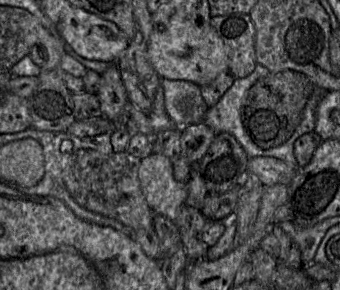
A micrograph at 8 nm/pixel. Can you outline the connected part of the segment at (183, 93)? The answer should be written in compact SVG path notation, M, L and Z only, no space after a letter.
M161 78L161 87L164 93L165 111L174 127L182 131L188 125L196 124L190 123L183 102L201 97L200 86L190 81Z

